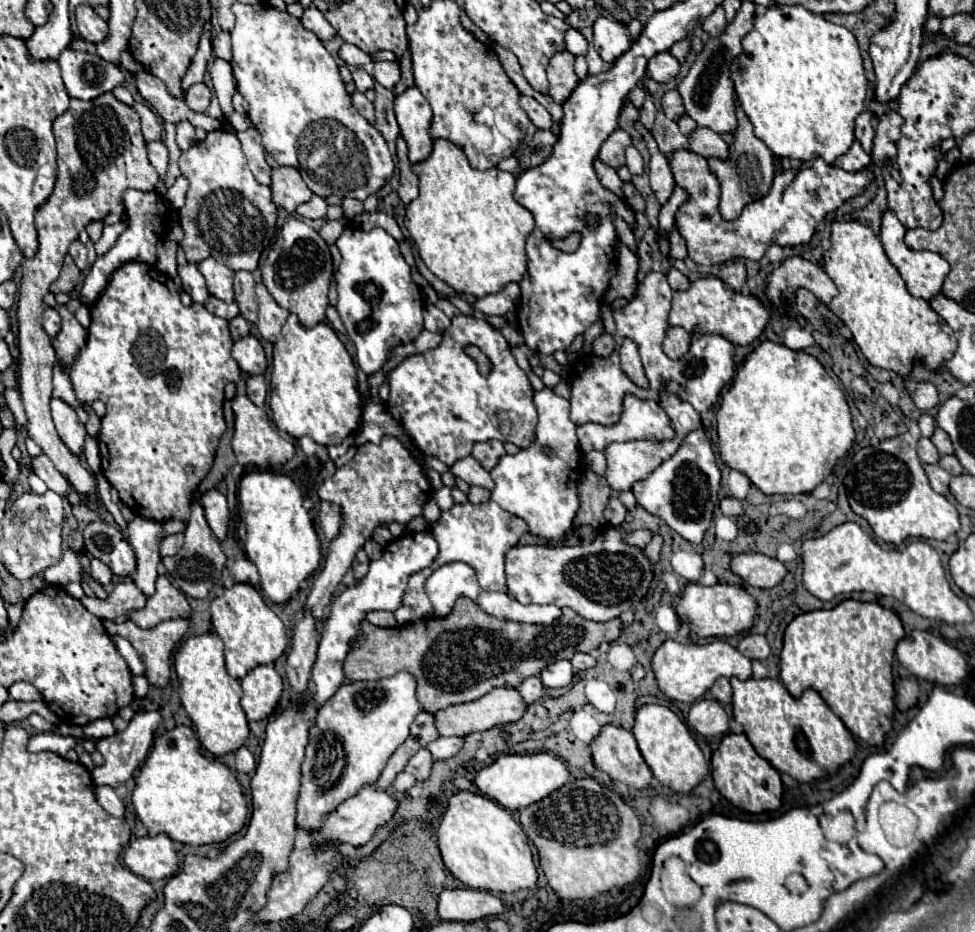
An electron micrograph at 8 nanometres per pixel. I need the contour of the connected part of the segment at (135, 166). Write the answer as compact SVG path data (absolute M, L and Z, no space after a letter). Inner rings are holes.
M103 93L91 101L71 99L71 107L53 121L53 133L57 141L57 181L49 199L35 211L35 227L39 233L39 249L23 263L23 279L19 289L19 395L27 413L29 437L43 449L53 461L55 469L69 481L69 485L95 501L97 485L93 475L81 465L59 439L51 413L51 375L57 361L51 337L43 331L41 317L45 311L43 297L49 293L49 285L59 277L63 257L69 245L77 239L79 231L91 221L103 221L107 213L123 213L123 193L127 189L153 191L159 175L151 165L141 135L139 115L129 105L117 101L113 93Z

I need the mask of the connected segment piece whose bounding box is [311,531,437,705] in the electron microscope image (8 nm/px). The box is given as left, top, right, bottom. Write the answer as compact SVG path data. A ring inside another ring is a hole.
M421 531L421 533L405 533L399 539L393 539L381 559L369 563L367 575L355 583L355 587L345 589L331 605L331 615L323 625L321 641L319 641L319 653L317 661L313 665L313 683L315 683L315 701L317 705L323 705L345 681L343 675L343 661L347 657L347 651L351 649L351 643L361 635L359 623L365 619L367 611L373 609L385 609L385 611L395 611L401 605L403 591L407 587L407 581L413 573L421 571L423 567L429 567L433 559L437 557L437 541L431 535L431 531Z

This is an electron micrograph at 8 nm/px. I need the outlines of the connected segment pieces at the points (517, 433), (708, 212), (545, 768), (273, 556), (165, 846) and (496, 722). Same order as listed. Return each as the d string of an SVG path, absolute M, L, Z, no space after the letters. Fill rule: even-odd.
M459 315L451 319L451 327L443 333L445 339L437 349L431 349L427 353L417 353L403 363L399 363L389 373L389 387L391 395L387 401L387 411L391 417L407 431L407 435L413 439L413 443L425 453L439 461L443 461L447 467L451 467L455 461L467 457L471 453L471 447L477 441L489 441L497 439L501 443L513 443L519 449L527 449L535 439L535 425L537 425L537 409L533 405L533 387L523 373L523 369L517 365L509 343L503 339L503 335L493 329L485 319L475 319L467 315ZM467 345L479 347L491 363L491 373L487 377L479 375L475 359L465 353Z
M895 111L886 113L878 122L873 137L871 149L871 163L863 171L843 171L839 167L827 165L823 159L813 159L801 165L801 169L785 171L775 177L771 191L755 201L749 203L741 217L735 221L725 221L719 213L719 181L709 171L707 159L691 153L691 151L675 151L673 159L669 161L675 183L689 191L689 201L679 207L677 211L677 225L681 235L687 241L689 257L699 265L719 265L729 259L753 259L759 261L771 243L779 245L803 245L809 243L817 223L825 219L827 213L839 209L845 201L861 195L869 183L873 181L873 171L877 165L887 165L887 161L895 161L897 141L901 135L903 118Z
M507 753L507 755L501 755L493 765L481 769L475 777L477 789L509 811L519 811L531 803L545 799L553 791L561 789L567 781L569 781L569 771L563 759L559 759L553 753L535 753L535 755L509 755Z
M269 471L250 472L244 474L239 483L239 503L241 515L247 523L245 553L261 573L261 589L273 603L285 603L299 589L299 583L305 581L309 575L313 575L313 571L317 571L321 565L321 543L313 529L309 511L303 507L302 490L286 475Z
M159 833L155 837L139 837L131 839L123 855L125 865L139 877L147 881L169 879L179 869L177 851L173 849L173 841Z
M493 689L487 695L483 695L477 701L471 703L461 703L461 705L451 705L445 711L437 711L435 713L435 723L441 735L459 735L465 737L469 733L475 731L487 731L491 727L499 727L499 725L507 725L507 723L515 723L523 717L523 713L527 711L527 703L523 703L523 697L519 695L517 689Z

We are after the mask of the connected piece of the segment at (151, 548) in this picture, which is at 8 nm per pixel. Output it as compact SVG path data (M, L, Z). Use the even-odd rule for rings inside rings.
M135 517L133 523L127 527L127 539L135 551L137 557L137 573L133 577L133 583L143 591L143 595L151 597L155 593L155 581L159 577L159 531L163 529L163 523L157 523L153 519Z

